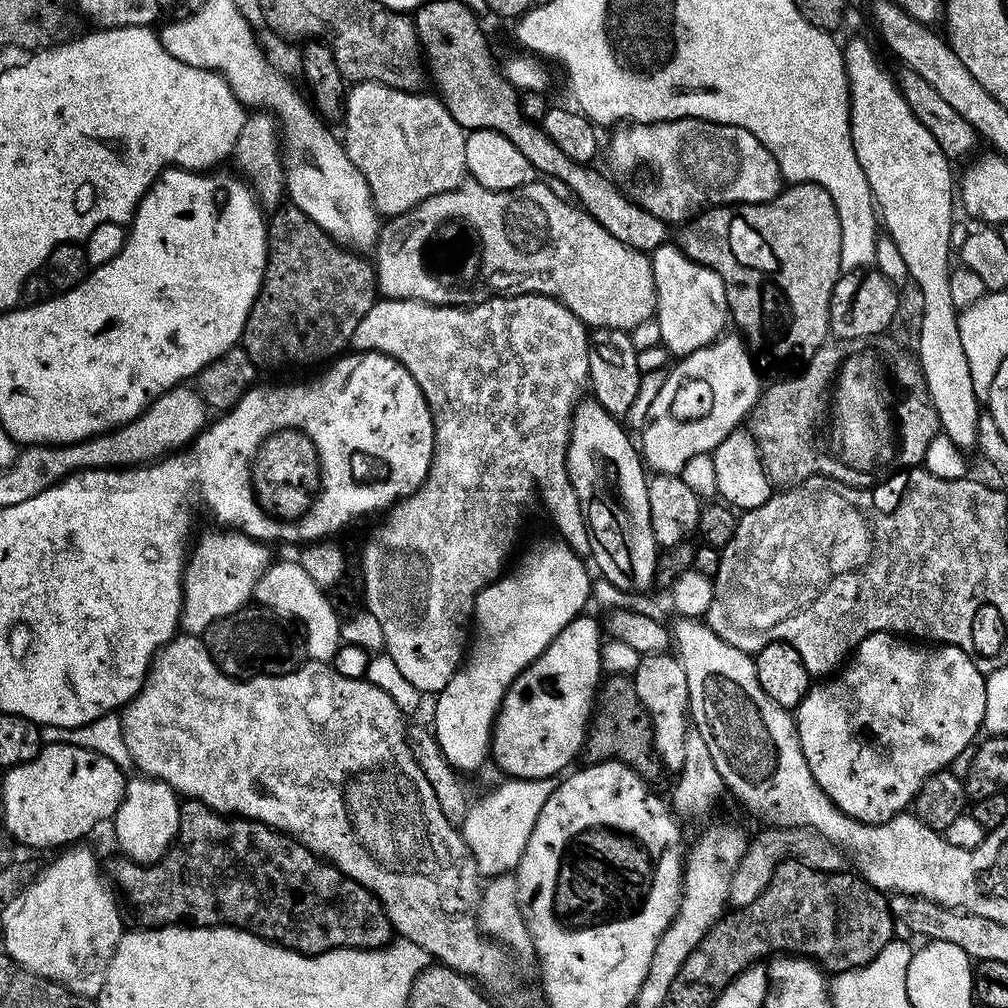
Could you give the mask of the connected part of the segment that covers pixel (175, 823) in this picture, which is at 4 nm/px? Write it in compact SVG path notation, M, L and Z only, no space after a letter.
M136 774L133 780L131 777L124 787L124 801L114 817L119 851L140 864L155 864L166 855L180 831L180 806L178 793L166 782L143 774Z

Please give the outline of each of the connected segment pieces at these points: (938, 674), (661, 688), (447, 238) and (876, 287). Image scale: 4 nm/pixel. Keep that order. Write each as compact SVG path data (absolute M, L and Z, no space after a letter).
M875 632L856 647L855 652L850 657L850 662L845 663L839 669L836 678L837 680L833 684L816 682L809 687L808 693L794 710L796 733L798 734L798 742L802 746L802 754L810 766L810 774L814 774L820 789L835 802L838 810L842 810L850 818L863 824L881 824L890 818L901 815L911 805L913 798L922 786L922 782L926 782L926 778L930 778L930 774L945 771L949 766L952 766L952 763L964 751L967 753L973 747L977 737L981 735L984 727L984 715L986 714L985 673L980 672L978 666L974 666L974 662L961 648L955 648L952 644L921 646L919 643L909 642L891 632Z
M658 652L652 655L641 655L634 679L638 698L652 720L654 746L660 756L660 762L669 773L679 773L680 767L686 762L690 735L686 670L675 655Z
M465 182L457 186L454 190L443 192L442 194L434 194L430 198L426 198L416 208L411 208L405 216L391 217L390 222L385 223L381 227L379 237L374 249L374 267L376 269L376 282L378 292L381 297L391 298L393 300L410 300L414 294L420 294L424 287L432 288L436 284L436 264L443 262L447 256L472 256L476 255L480 261L475 264L474 261L468 260L461 266L460 272L466 279L472 280L477 276L482 283L488 288L493 288L491 291L496 294L508 293L514 296L521 296L527 292L537 292L543 296L549 296L555 300L563 300L567 304L568 309L582 321L589 329L598 328L619 328L630 330L639 323L653 319L656 310L656 287L654 286L654 270L652 269L652 261L647 251L639 252L630 246L622 246L622 242L618 242L618 238L613 238L612 235L606 234L606 230L602 230L602 226L595 218L588 215L583 208L575 203L563 200L558 193L555 192L555 187L549 186L544 182L533 182L515 188L509 192L495 192L489 188L484 188L475 182Z
M875 267L845 271L838 278L830 298L828 327L831 335L846 340L842 342L864 342L887 333L884 331L895 322L896 311L900 308L900 296L896 292L899 292L897 285L890 283Z

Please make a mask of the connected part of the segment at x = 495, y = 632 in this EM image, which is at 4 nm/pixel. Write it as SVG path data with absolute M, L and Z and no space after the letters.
M559 538L544 540L533 552L525 554L524 565L517 572L509 571L501 575L476 595L475 632L471 637L466 659L456 669L446 687L435 697L434 735L436 741L440 743L442 754L457 772L461 774L472 772L475 768L483 766L484 759L486 761L489 759L492 725L496 722L496 714L500 710L501 702L504 701L506 690L514 682L514 678L522 674L526 666L530 666L548 649L553 638L585 611L584 603L589 603L593 581L588 580L584 563L585 561L567 547L563 540Z

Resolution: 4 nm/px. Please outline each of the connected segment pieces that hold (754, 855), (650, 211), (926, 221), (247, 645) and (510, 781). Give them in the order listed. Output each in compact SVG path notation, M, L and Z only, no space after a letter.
M768 826L765 829L765 832L760 832L753 840L747 841L744 856L730 877L728 904L732 908L741 908L754 902L754 898L758 898L758 894L766 890L770 878L776 873L777 866L787 859L801 861L815 872L839 872L845 867L846 856L842 849L829 842L822 834L815 832L813 828Z
M682 118L657 124L628 122L613 132L609 162L620 172L648 168L652 181L638 196L638 203L649 217L657 216L668 224L683 225L707 208L723 204L766 204L782 190L774 154L742 126Z
M852 40L842 48L844 54L844 69L848 75L848 101L850 102L850 134L854 142L854 154L858 158L858 166L862 166L862 174L866 174L866 182L872 191L873 201L878 209L879 219L882 221L883 231L894 242L894 246L898 246L898 251L902 253L902 259L906 262L906 270L910 277L911 283L920 287L920 296L924 299L924 317L920 320L920 356L918 355L918 363L924 376L925 391L931 399L935 408L936 419L941 431L953 440L955 445L962 450L968 450L976 444L977 436L977 418L981 413L980 397L974 390L974 384L971 381L970 366L966 362L966 350L962 350L962 334L960 333L960 322L958 319L958 310L954 306L954 302L950 298L950 263L948 264L948 255L953 255L954 244L952 248L952 200L954 204L954 180L952 184L952 168L944 151L938 146L938 142L934 138L934 134L930 134L930 130L926 130L926 126L922 126L922 122L918 122L918 118L914 118L914 114L910 110L910 106L906 102L906 98L900 92L899 83L876 61L876 52L864 40Z
M245 606L229 616L215 620L203 633L204 645L220 670L238 680L255 676L285 676L306 660L306 644L278 612L263 606Z
M547 776L545 780L508 778L503 782L505 784L498 785L493 792L486 793L484 800L477 804L476 801L469 803L462 825L466 846L484 878L515 873L522 850L526 850L526 842L530 842L530 830L534 830L534 822L538 822L538 814L542 806L546 806L546 798L554 794L558 780L557 777Z

